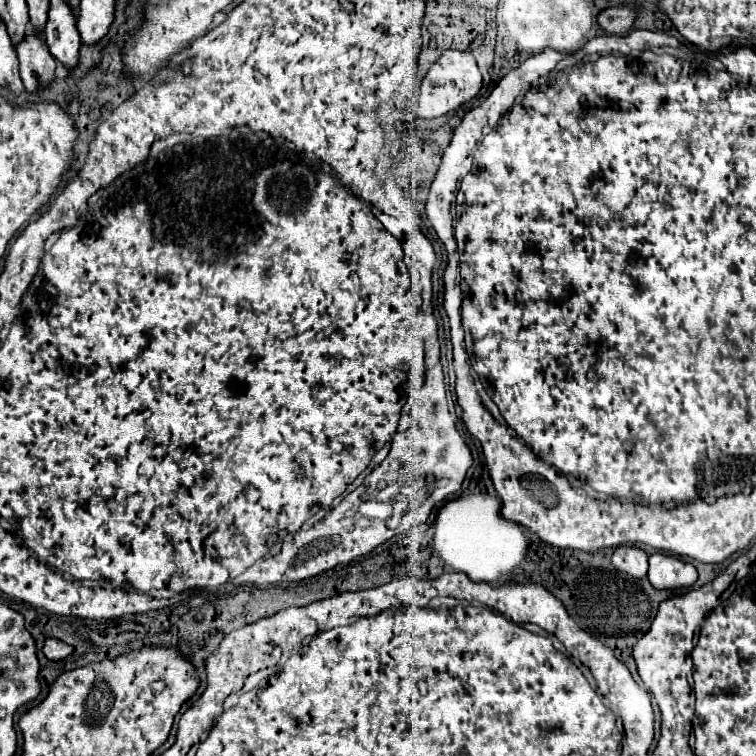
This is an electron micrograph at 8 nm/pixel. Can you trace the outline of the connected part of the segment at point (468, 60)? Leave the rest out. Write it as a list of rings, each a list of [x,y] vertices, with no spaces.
[[[452,49],[444,51],[444,55],[432,65],[428,75],[424,77],[422,89],[420,89],[420,103],[414,107],[414,111],[424,119],[442,117],[448,111],[456,109],[462,103],[476,97],[480,87],[482,87],[482,75],[478,71],[474,57],[470,53],[460,53],[460,51],[452,51]]]

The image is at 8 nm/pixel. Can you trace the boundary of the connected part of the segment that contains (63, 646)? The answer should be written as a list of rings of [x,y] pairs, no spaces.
[[[46,639],[44,647],[42,647],[42,653],[48,659],[56,659],[56,661],[68,657],[72,651],[74,651],[74,647],[68,645],[68,643],[64,643],[64,641],[60,641],[60,639]]]

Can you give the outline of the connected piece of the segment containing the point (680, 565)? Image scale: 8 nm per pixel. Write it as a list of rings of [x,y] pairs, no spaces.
[[[650,555],[648,581],[656,589],[686,589],[692,587],[696,577],[698,573],[692,563],[686,563],[674,555]]]

